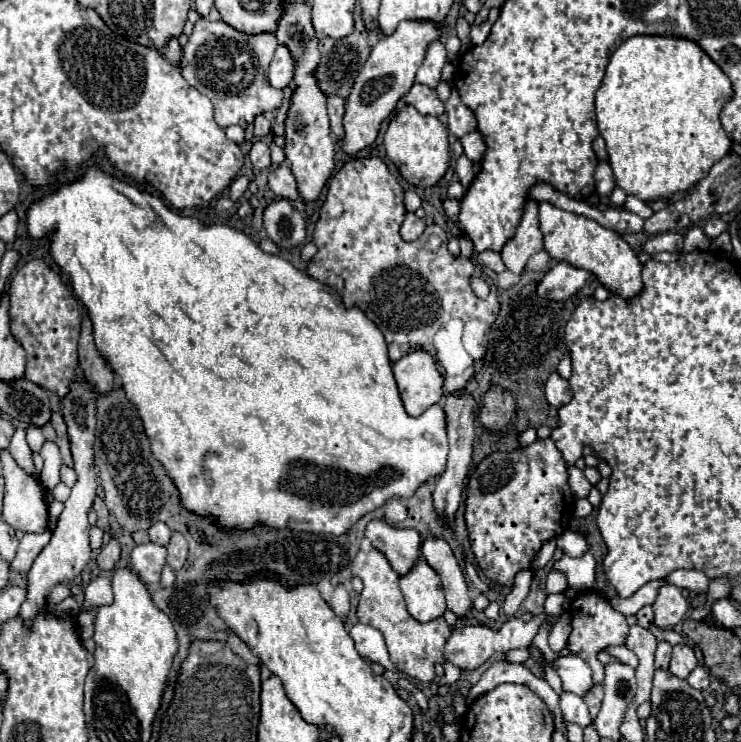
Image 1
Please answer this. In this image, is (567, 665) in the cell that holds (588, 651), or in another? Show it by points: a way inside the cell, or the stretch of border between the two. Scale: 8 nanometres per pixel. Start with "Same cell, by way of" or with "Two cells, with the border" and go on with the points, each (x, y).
Two cells, with the border (571, 653), (582, 658), (592, 669), (593, 686), (583, 697)

